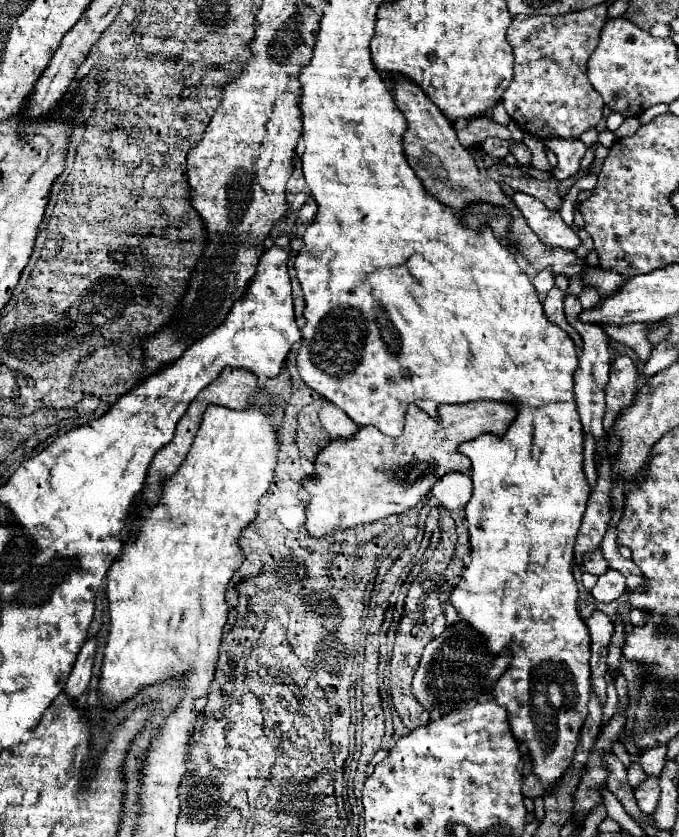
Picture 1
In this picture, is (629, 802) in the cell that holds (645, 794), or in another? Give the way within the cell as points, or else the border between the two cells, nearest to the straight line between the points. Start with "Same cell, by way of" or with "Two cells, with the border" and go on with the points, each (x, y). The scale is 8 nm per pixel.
Two cells, with the border (635, 791), (634, 795), (638, 807), (640, 808), (640, 811), (642, 811), (642, 813), (646, 813), (646, 815), (651, 814)

